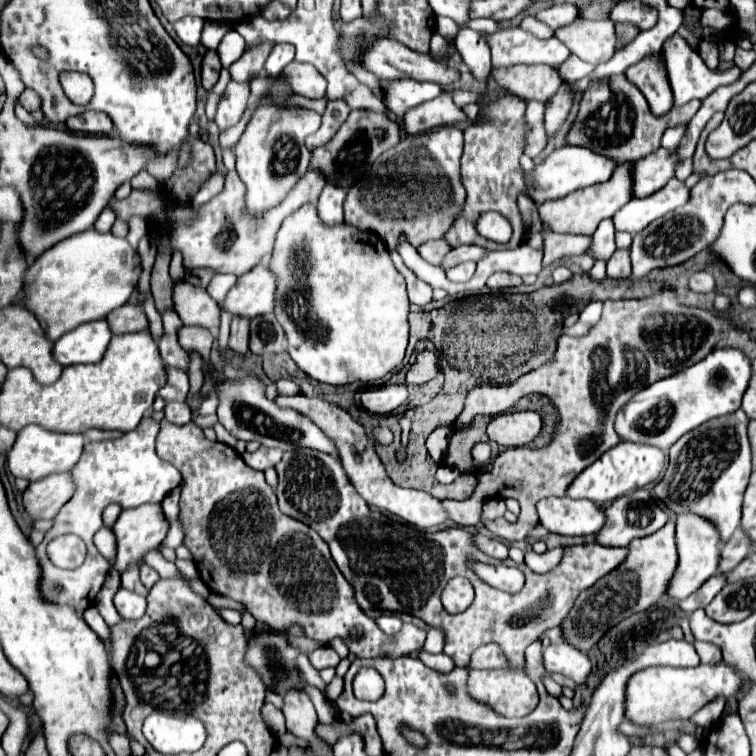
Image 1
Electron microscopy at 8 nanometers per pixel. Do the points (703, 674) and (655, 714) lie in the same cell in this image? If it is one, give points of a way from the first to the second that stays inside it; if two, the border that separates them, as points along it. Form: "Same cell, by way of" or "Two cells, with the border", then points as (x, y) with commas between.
Same cell, by way of (673, 687)

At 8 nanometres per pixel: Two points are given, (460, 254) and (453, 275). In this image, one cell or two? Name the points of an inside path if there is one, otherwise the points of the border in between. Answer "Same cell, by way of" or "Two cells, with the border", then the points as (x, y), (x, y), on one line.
Two cells, with the border (445, 270), (449, 269), (450, 267), (459, 265), (460, 263), (465, 263), (466, 261), (477, 262)

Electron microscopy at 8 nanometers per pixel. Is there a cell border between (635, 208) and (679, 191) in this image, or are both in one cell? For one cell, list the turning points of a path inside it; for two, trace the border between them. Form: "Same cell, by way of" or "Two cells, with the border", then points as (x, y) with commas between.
Same cell, by way of (660, 207)

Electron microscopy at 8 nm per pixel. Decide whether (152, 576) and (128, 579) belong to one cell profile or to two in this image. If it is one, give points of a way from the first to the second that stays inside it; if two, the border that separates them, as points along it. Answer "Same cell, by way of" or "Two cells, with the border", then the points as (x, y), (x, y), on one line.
Two cells, with the border (138, 567), (140, 581), (144, 584), (144, 587), (147, 587), (147, 590), (149, 590)

